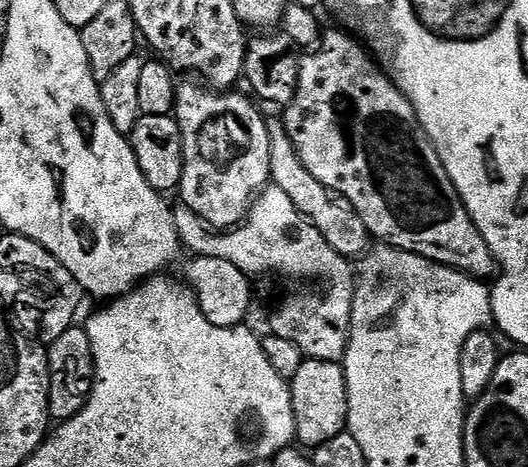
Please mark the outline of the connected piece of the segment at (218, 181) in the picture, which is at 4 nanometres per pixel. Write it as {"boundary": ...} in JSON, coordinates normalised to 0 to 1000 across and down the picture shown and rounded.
{"boundary":[[[350,171],[333,186],[331,251],[347,300],[347,373],[339,418],[341,439],[369,454],[390,486],[411,497],[438,493],[464,473],[481,424],[511,396],[513,304],[506,253],[487,238],[489,221],[477,208],[462,210],[451,197],[398,193],[373,171]]]}

